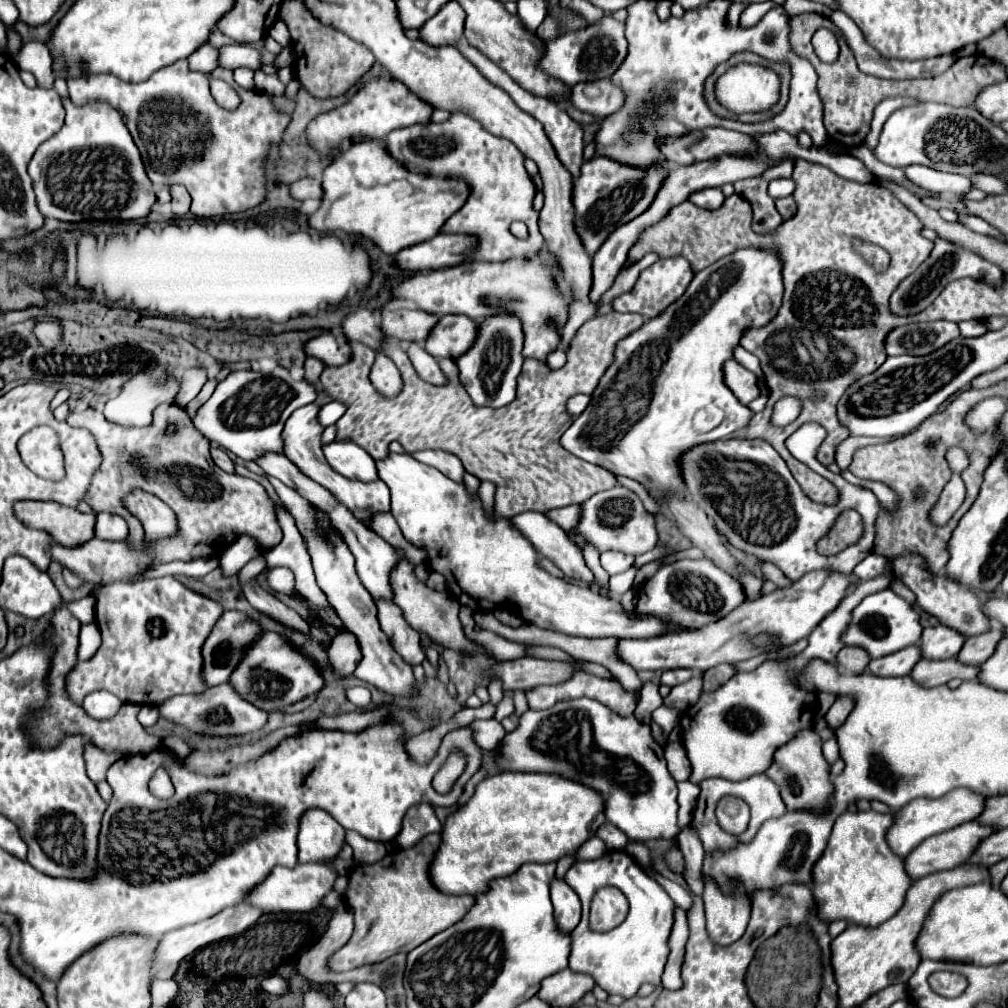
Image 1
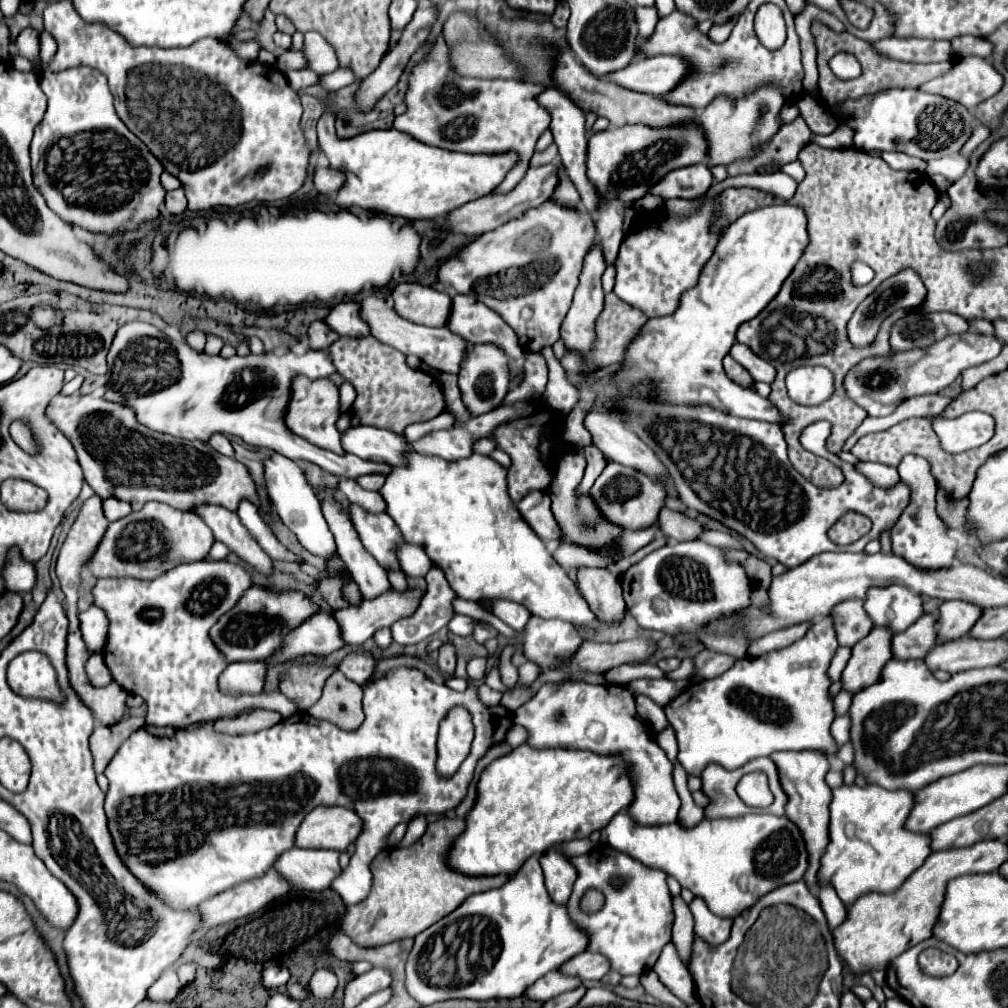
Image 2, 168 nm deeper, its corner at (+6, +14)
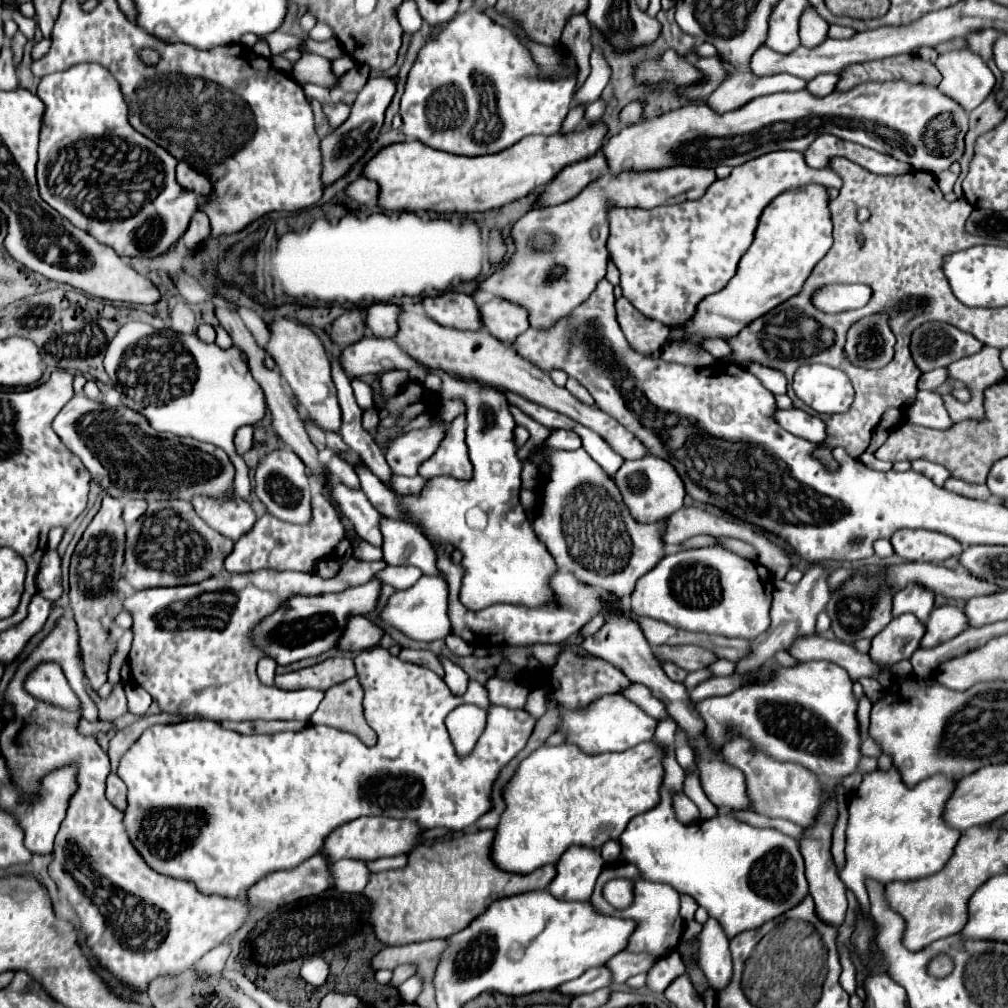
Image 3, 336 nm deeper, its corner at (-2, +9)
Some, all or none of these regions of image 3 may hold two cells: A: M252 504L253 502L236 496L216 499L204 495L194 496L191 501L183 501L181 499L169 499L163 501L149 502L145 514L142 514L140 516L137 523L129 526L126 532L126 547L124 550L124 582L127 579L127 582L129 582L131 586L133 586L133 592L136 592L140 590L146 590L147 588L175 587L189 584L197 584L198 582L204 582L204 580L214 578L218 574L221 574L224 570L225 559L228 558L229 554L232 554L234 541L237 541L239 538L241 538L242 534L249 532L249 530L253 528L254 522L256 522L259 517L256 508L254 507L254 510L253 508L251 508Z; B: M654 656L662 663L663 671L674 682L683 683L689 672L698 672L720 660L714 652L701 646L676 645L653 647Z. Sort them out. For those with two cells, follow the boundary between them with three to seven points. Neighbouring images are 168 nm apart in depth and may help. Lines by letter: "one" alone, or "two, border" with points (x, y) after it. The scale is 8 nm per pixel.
A: two, border (190, 501), (192, 508), (203, 520), (221, 534), (234, 540)
B: two, border (661, 662), (670, 660), (688, 672)

